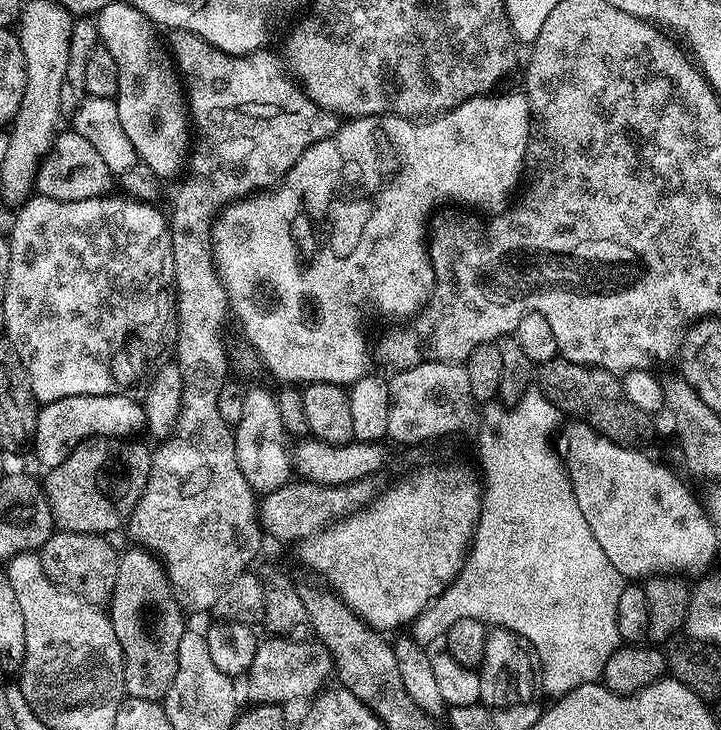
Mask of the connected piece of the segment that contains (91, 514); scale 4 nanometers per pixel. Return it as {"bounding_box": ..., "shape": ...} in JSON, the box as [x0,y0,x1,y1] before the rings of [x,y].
{"bounding_box":[42,436,152,534],"shape":[[[94,436],[80,441],[72,453],[62,462],[62,466],[51,469],[42,483],[48,493],[48,501],[56,523],[65,532],[94,532],[112,534],[127,525],[132,511],[138,506],[144,488],[148,484],[148,475],[152,473],[152,452],[144,444],[135,444],[135,439],[118,436]]]}

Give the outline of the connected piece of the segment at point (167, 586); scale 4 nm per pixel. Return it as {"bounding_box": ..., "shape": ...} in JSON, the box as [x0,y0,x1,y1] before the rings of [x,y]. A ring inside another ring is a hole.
{"bounding_box":[110,546,186,702],"shape":[[[132,546],[129,552],[120,552],[118,578],[114,582],[110,601],[110,619],[114,634],[122,646],[124,691],[131,699],[160,702],[168,695],[174,682],[174,674],[178,670],[178,642],[182,642],[182,634],[186,631],[183,611],[185,612],[185,609],[182,607],[181,597],[173,588],[168,569],[164,567],[163,560],[156,552],[144,546]]]}

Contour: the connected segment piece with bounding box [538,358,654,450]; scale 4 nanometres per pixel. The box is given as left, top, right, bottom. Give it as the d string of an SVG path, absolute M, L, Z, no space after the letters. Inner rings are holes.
M557 358L549 360L539 369L538 380L548 399L561 413L568 415L569 412L572 415L569 417L590 425L607 440L613 440L615 444L621 444L624 448L637 450L643 449L643 444L651 442L654 427L649 413L638 410L624 397L621 381L613 373Z

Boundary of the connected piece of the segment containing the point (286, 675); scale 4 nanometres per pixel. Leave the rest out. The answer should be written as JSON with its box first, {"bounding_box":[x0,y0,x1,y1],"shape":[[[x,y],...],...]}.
{"bounding_box":[247,635,334,705],"shape":[[[273,635],[273,640],[261,639],[256,645],[256,657],[250,667],[247,675],[252,676],[248,688],[252,691],[252,700],[258,704],[278,704],[283,705],[284,700],[296,700],[299,696],[315,697],[317,693],[325,687],[328,679],[334,676],[334,657],[332,651],[325,644],[316,638],[310,640],[286,640],[283,635]]]}

